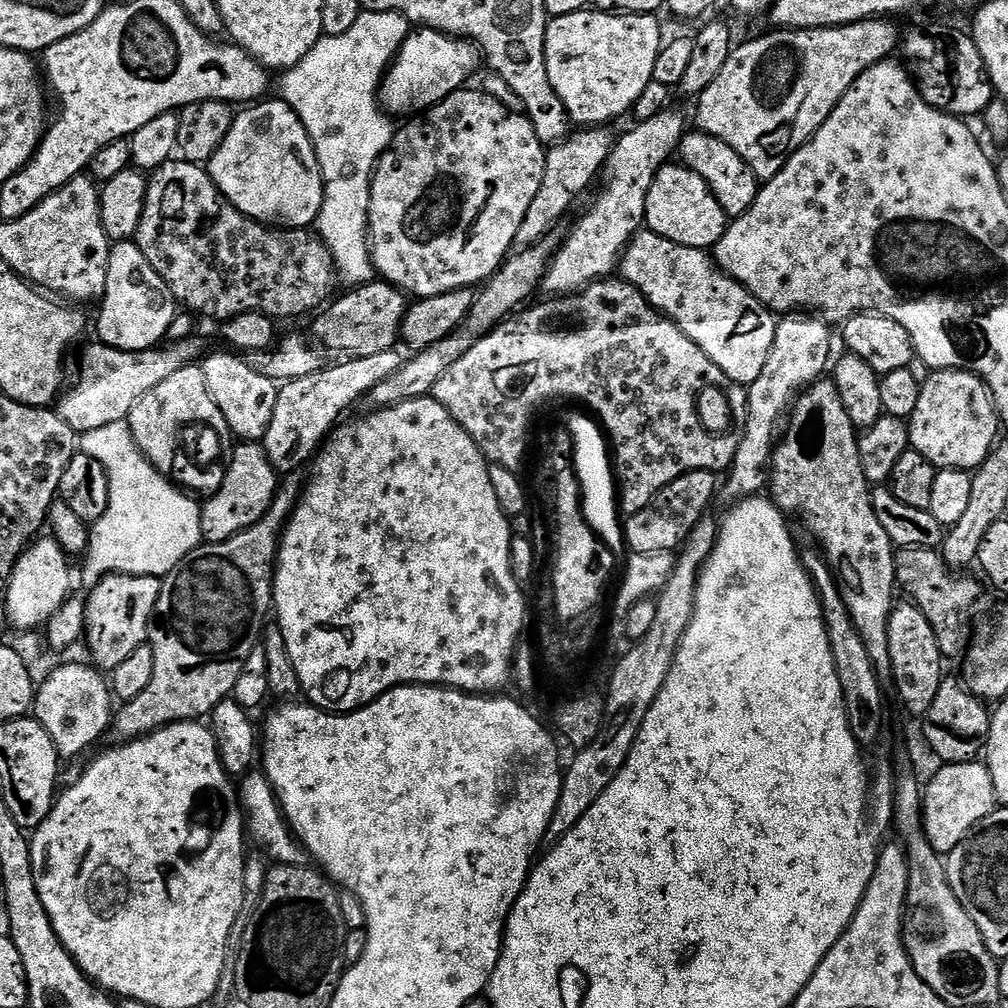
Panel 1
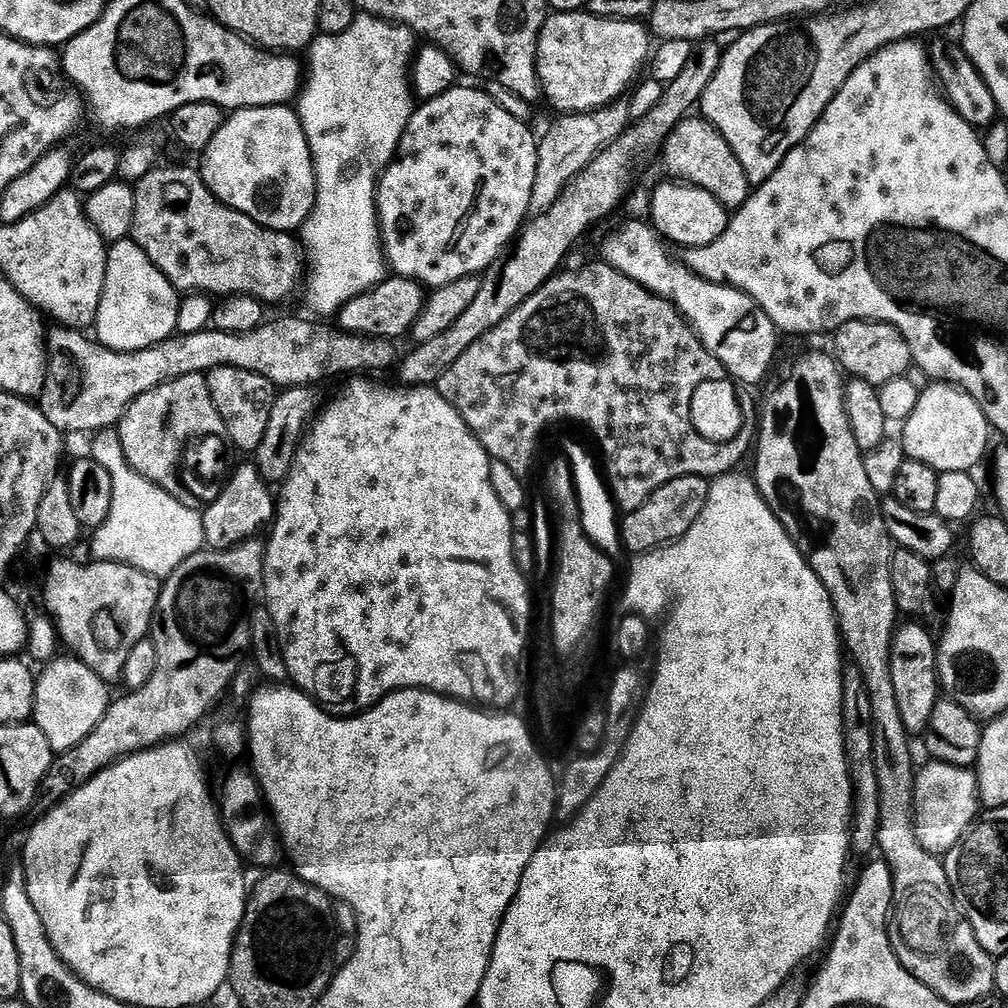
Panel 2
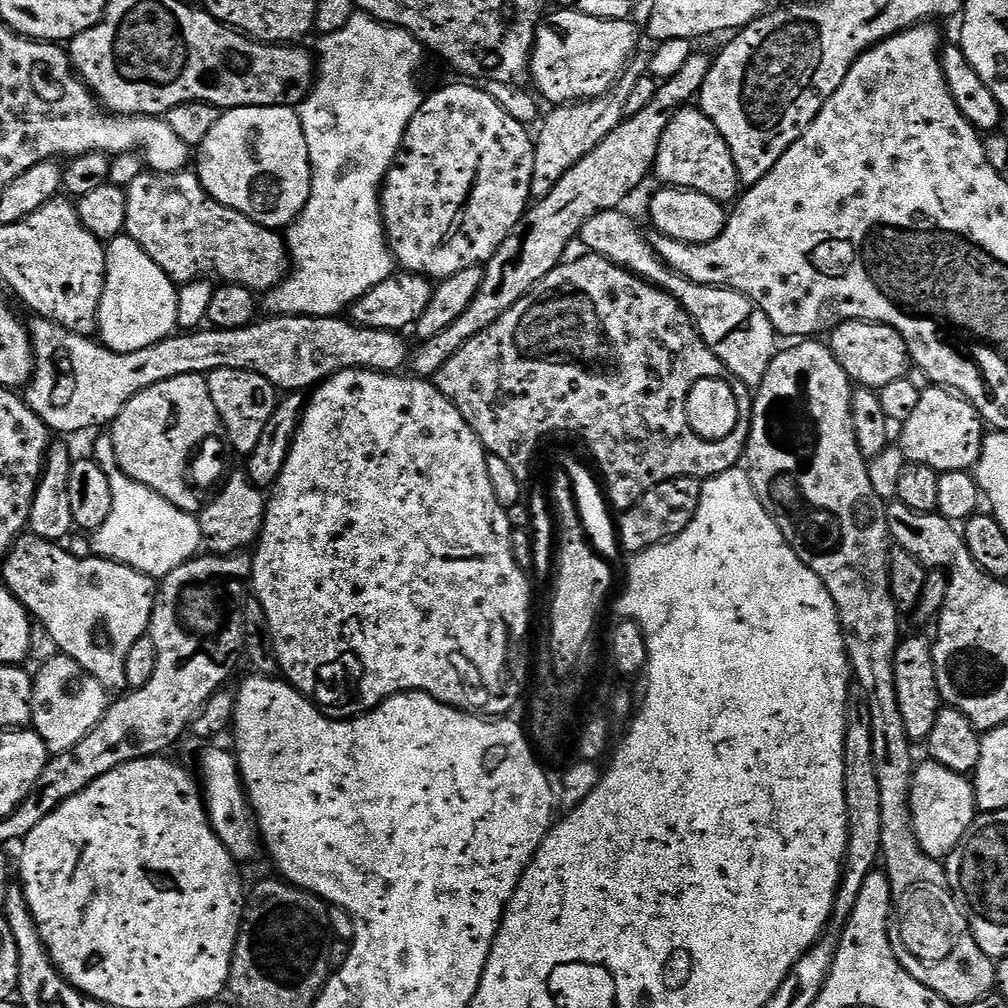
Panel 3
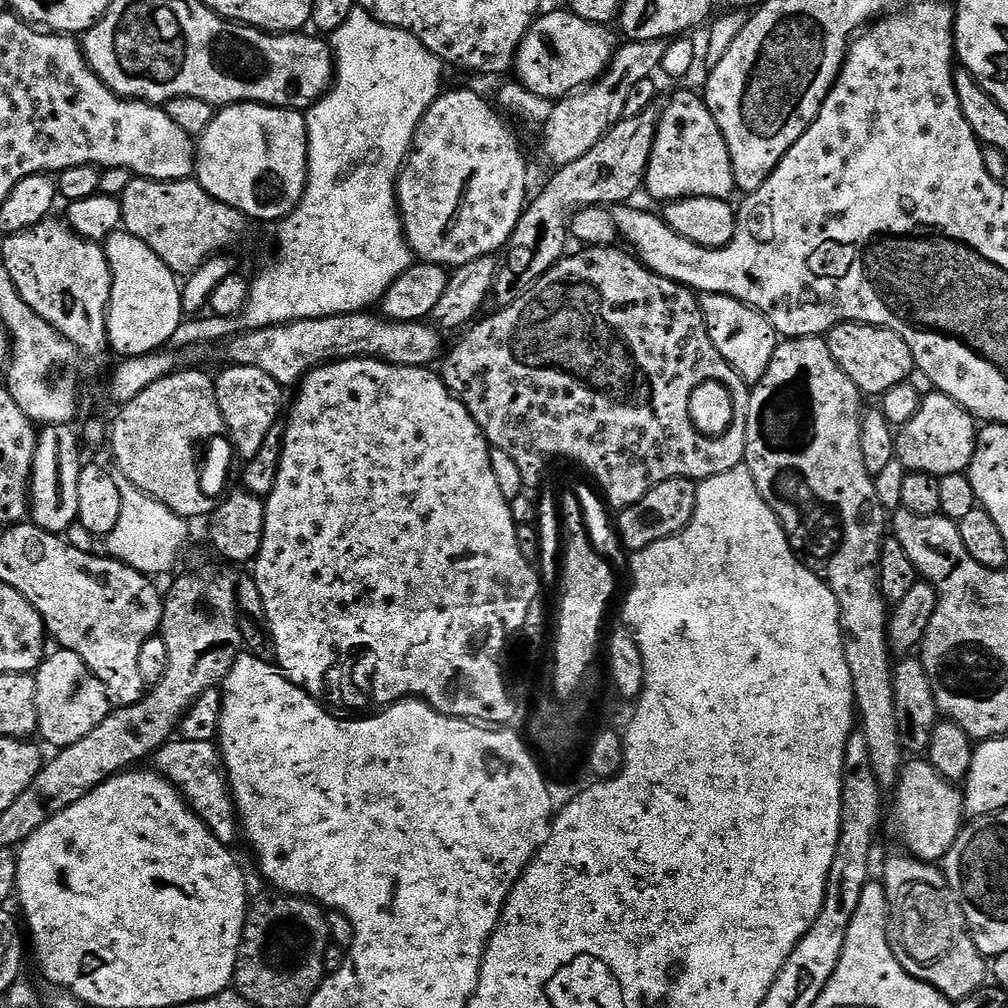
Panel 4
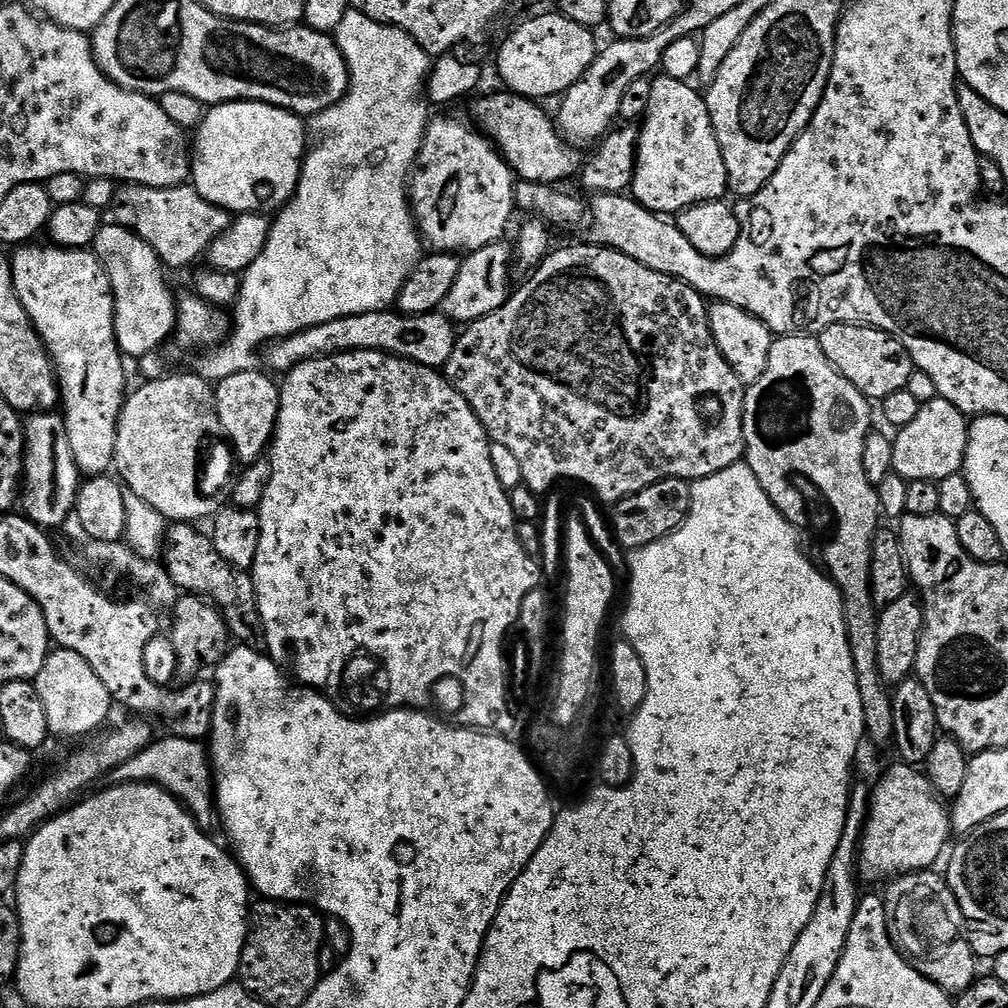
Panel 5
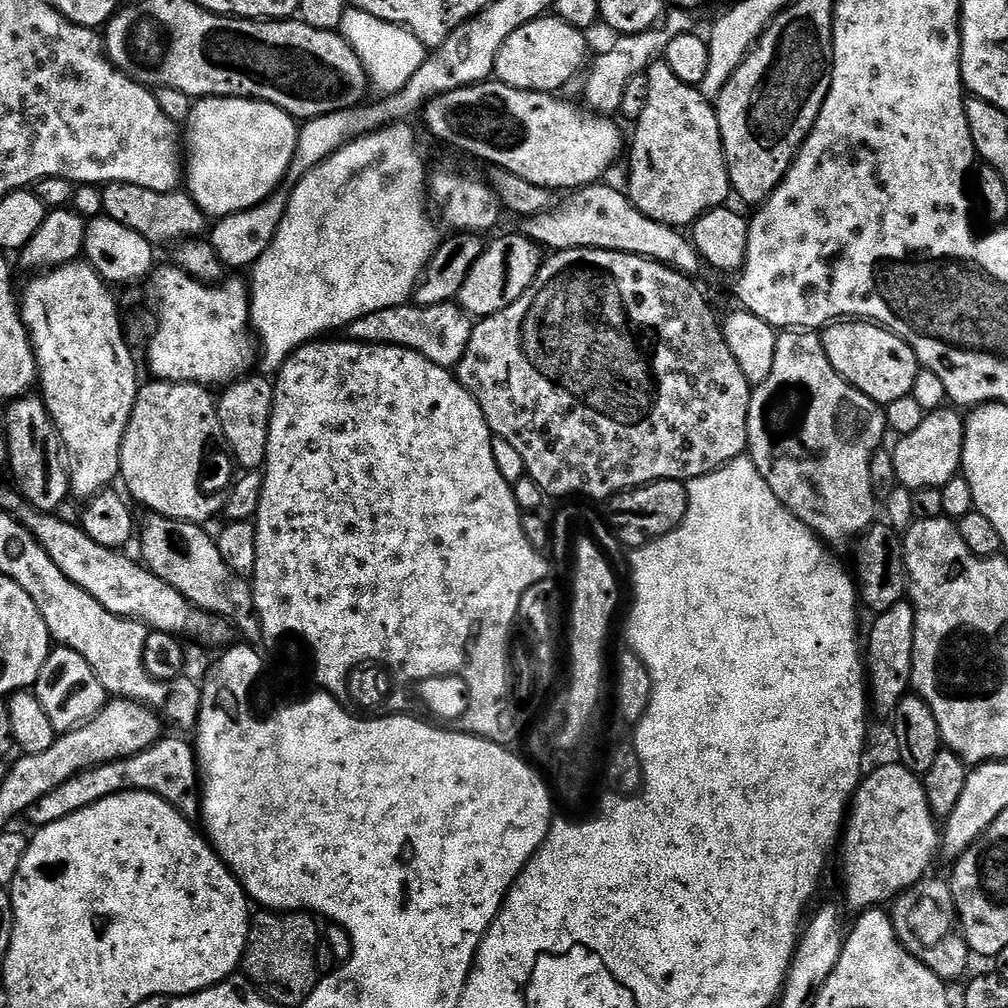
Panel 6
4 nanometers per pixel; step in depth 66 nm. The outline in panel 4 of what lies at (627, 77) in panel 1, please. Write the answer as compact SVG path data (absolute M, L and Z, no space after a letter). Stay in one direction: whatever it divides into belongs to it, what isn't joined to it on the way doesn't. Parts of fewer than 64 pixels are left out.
M570 10L546 12L537 15L522 38L516 51L514 73L526 90L555 102L599 80L616 52L618 40L608 33L611 31L605 25L586 22Z

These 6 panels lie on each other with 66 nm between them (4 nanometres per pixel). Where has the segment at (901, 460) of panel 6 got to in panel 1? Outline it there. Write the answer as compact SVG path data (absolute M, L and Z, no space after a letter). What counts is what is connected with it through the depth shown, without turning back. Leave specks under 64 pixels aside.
M942 368L931 373L924 384L920 385L918 406L914 406L914 414L907 421L908 442L911 451L922 454L937 470L959 468L975 470L988 457L997 443L996 431L1002 428L996 411L992 393L987 384L979 380L973 372L959 372L953 368Z

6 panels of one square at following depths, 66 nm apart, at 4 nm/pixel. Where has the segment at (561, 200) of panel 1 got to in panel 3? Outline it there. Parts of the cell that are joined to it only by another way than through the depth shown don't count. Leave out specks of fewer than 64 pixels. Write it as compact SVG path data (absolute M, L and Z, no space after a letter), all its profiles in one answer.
M633 59L620 81L605 96L600 96L597 100L553 107L552 113L546 118L543 117L542 123L539 125L540 133L537 131L534 136L536 153L534 154L534 178L532 179L533 197L539 198L550 194L550 190L568 170L578 162L582 162L582 158L586 158L586 154L590 154L590 150L594 150L594 146L598 146L608 134L619 126L621 120L625 119L624 107L627 106L628 99L631 98L632 91L636 88L636 83L646 76L647 72L647 59Z

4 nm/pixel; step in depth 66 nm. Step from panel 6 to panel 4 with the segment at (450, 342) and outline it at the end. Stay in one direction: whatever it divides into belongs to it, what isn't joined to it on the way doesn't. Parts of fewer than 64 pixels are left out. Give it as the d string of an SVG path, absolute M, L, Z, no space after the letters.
M371 311L348 312L337 316L327 316L326 318L314 318L313 320L299 320L289 324L279 324L269 328L254 328L241 331L233 335L227 341L229 365L241 364L242 366L254 366L262 370L265 374L270 374L274 382L281 386L299 385L300 381L308 372L315 368L321 368L323 364L332 364L335 360L381 360L387 364L397 364L398 366L410 366L411 368L423 368L431 365L432 359L436 355L439 357L440 336L431 323L428 322L394 322L386 320L379 314Z

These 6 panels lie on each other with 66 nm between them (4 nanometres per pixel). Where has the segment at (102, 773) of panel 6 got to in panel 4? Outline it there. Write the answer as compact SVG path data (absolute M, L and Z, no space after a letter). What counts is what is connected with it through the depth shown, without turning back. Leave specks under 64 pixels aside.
M181 738L167 740L151 756L150 764L155 771L166 777L178 789L188 807L218 838L218 842L232 846L242 836L236 803L232 801L232 789L228 787L228 773L224 770L224 761L220 758L220 749L213 741L186 741Z

